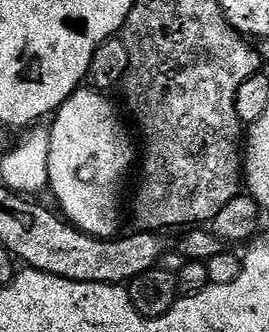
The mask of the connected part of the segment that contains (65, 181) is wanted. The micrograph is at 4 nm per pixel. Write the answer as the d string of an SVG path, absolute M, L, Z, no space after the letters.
M83 86L73 92L59 107L49 125L51 149L48 157L48 192L54 195L61 215L81 232L98 236L102 240L112 240L119 235L118 207L122 204L122 187L130 167L136 164L136 144L130 141L130 132L124 121L118 117L118 108L110 101L109 95L93 87Z

